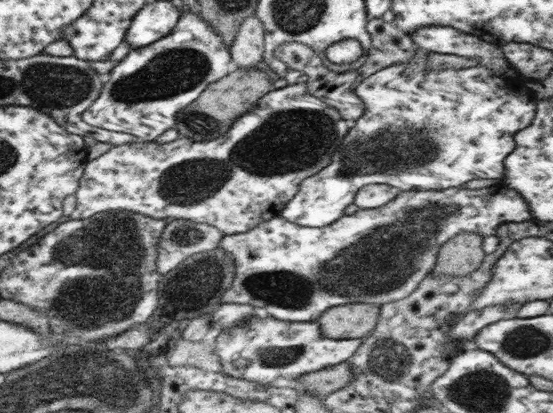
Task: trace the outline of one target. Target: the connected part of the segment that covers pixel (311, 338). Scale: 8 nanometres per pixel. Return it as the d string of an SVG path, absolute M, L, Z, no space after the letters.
M250 314L243 322L220 330L215 337L214 355L218 357L222 374L253 381L259 385L275 385L275 379L297 379L311 371L343 363L360 345L358 339L328 339L322 335L319 323L285 322L265 314Z

